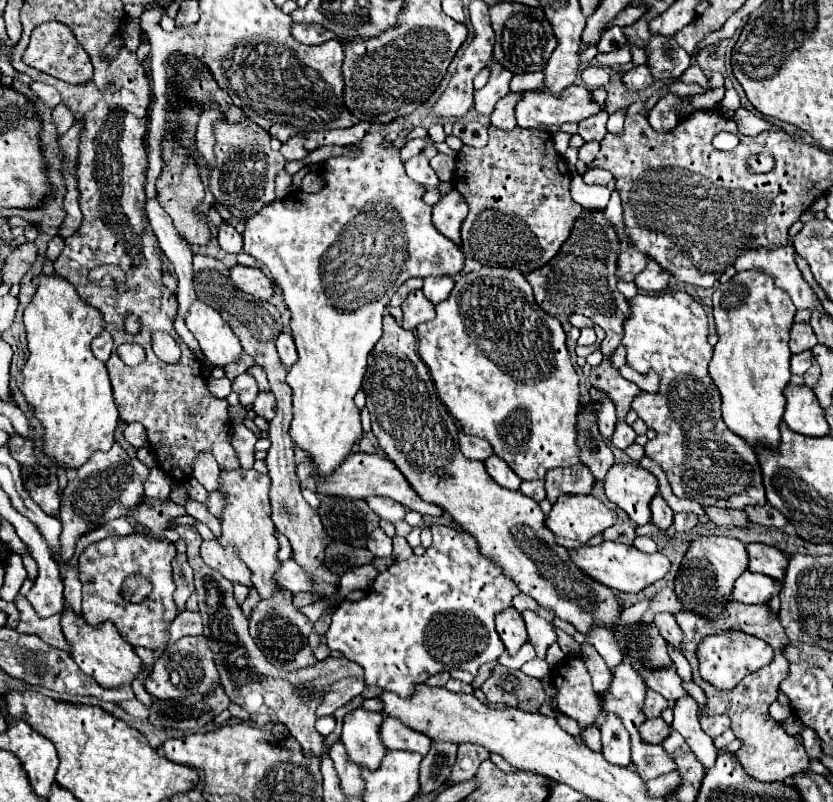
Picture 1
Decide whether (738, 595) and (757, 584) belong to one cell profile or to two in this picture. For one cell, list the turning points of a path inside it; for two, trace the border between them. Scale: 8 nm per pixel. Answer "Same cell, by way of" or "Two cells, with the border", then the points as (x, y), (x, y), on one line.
Same cell, by way of (739, 593)

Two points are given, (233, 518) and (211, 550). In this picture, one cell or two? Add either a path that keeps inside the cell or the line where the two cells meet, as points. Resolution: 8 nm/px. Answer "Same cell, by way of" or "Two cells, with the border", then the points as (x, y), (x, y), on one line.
Two cells, with the border (219, 535), (220, 544), (224, 548), (235, 548), (240, 560), (243, 560), (243, 563), (249, 568), (252, 586)

